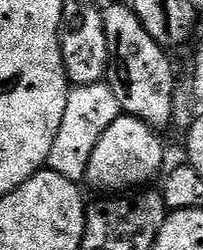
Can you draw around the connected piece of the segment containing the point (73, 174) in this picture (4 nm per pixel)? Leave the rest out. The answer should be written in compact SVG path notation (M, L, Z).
M104 81L90 86L73 86L67 96L67 108L63 111L63 124L59 124L59 136L55 136L55 144L51 144L48 169L59 172L59 176L67 176L72 182L84 183L95 144L99 144L103 132L107 132L119 117L122 117L119 100L115 100L115 92L111 92Z

